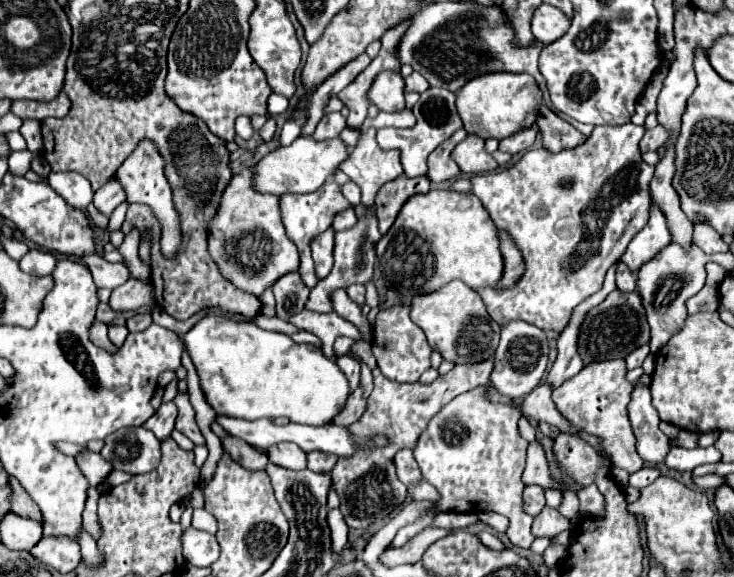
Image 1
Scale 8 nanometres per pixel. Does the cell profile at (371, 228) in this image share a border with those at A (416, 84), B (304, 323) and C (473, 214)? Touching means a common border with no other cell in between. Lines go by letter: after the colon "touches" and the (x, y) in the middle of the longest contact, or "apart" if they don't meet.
A: apart
B: touches (317, 310)
C: touches (375, 248)

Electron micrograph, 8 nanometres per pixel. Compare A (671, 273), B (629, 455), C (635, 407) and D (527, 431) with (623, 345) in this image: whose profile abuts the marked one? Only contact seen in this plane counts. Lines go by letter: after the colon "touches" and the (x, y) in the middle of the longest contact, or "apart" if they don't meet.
A: touches (643, 313)
B: touches (604, 360)
C: apart
D: apart

